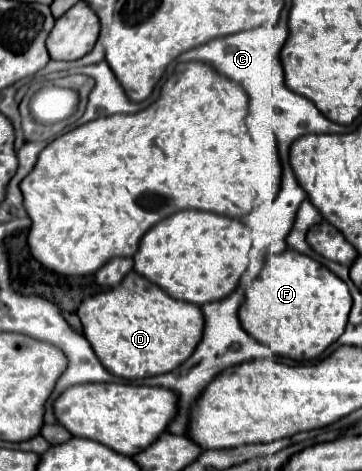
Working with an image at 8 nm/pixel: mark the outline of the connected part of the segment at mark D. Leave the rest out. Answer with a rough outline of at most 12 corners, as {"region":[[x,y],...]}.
{"region":[[135,271],[77,315],[123,379],[177,369],[201,307]]}

